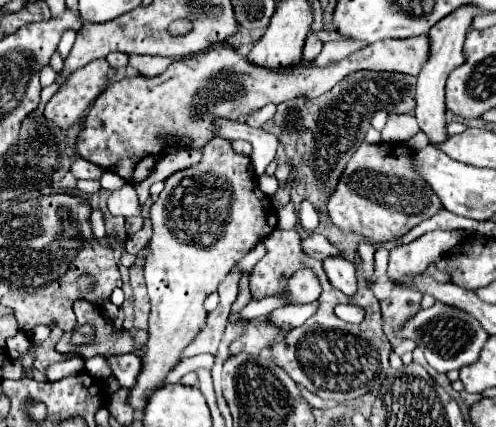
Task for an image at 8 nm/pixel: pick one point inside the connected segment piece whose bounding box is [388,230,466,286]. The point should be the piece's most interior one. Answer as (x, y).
(406, 261)

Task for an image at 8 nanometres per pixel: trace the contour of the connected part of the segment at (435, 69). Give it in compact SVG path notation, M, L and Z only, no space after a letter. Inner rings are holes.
M462 6L454 14L448 14L440 22L436 22L436 26L432 26L430 32L428 32L430 52L428 52L428 60L424 62L424 66L422 66L420 74L418 74L414 100L416 100L416 120L418 120L418 126L428 136L428 142L432 146L438 146L438 144L442 144L442 142L448 140L444 84L446 84L448 74L464 62L462 46L464 46L466 32L470 30L470 24L472 24L474 16L476 16L476 10L472 6Z

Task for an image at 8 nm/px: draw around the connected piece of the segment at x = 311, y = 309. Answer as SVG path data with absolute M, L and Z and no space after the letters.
M318 302L302 304L302 306L284 306L284 308L274 310L274 312L272 312L272 318L274 318L278 324L298 328L298 326L302 326L316 310L318 310Z

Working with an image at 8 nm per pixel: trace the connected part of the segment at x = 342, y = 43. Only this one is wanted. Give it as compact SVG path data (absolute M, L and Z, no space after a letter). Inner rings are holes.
M338 38L338 40L330 40L330 42L326 42L324 44L324 48L322 48L322 52L320 52L320 56L318 56L318 64L326 64L326 62L330 62L330 60L342 60L342 58L346 58L348 54L352 54L352 52L356 52L356 50L360 50L360 48L364 48L364 46L368 46L366 42L356 42L356 40L352 40L352 38Z

